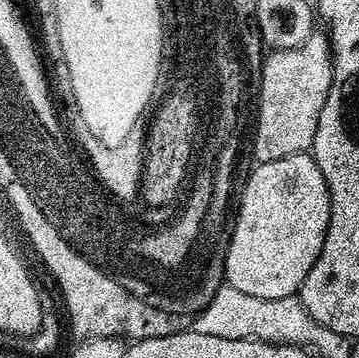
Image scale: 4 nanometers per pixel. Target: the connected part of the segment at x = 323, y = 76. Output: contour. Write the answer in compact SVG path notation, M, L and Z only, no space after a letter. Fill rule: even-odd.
M313 33L293 49L271 51L262 60L257 82L257 122L253 127L253 159L256 164L310 152L317 133L317 121L321 117L321 105L325 105L325 97L333 81L331 40L326 34L319 34Z

